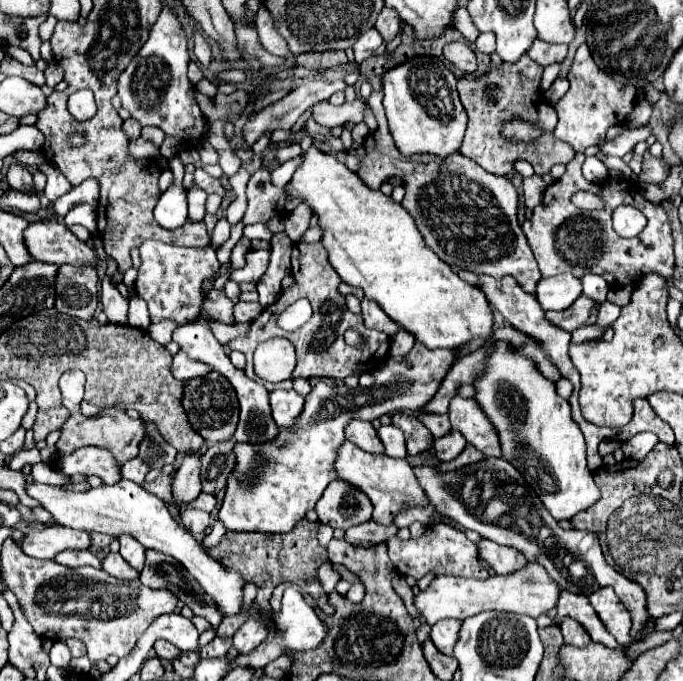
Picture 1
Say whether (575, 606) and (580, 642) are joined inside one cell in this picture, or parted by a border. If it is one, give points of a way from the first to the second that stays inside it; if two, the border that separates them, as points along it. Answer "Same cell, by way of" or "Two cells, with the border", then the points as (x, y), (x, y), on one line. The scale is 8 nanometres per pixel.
Two cells, with the border (559, 625), (563, 618), (571, 617), (585, 628), (592, 641)

